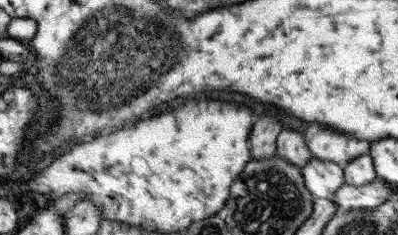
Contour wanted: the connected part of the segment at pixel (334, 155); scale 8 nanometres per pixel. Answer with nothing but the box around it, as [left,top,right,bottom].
[303,124,369,166]

